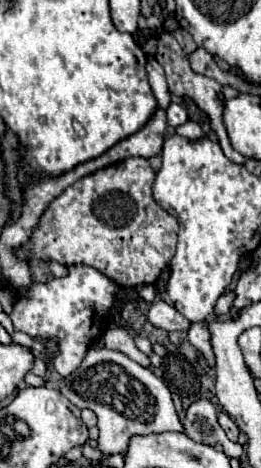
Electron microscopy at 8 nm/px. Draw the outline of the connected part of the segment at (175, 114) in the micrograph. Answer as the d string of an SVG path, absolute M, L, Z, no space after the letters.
M171 103L169 109L167 109L167 123L173 129L183 125L183 123L187 123L187 111L185 111L185 107L179 105L179 103Z

